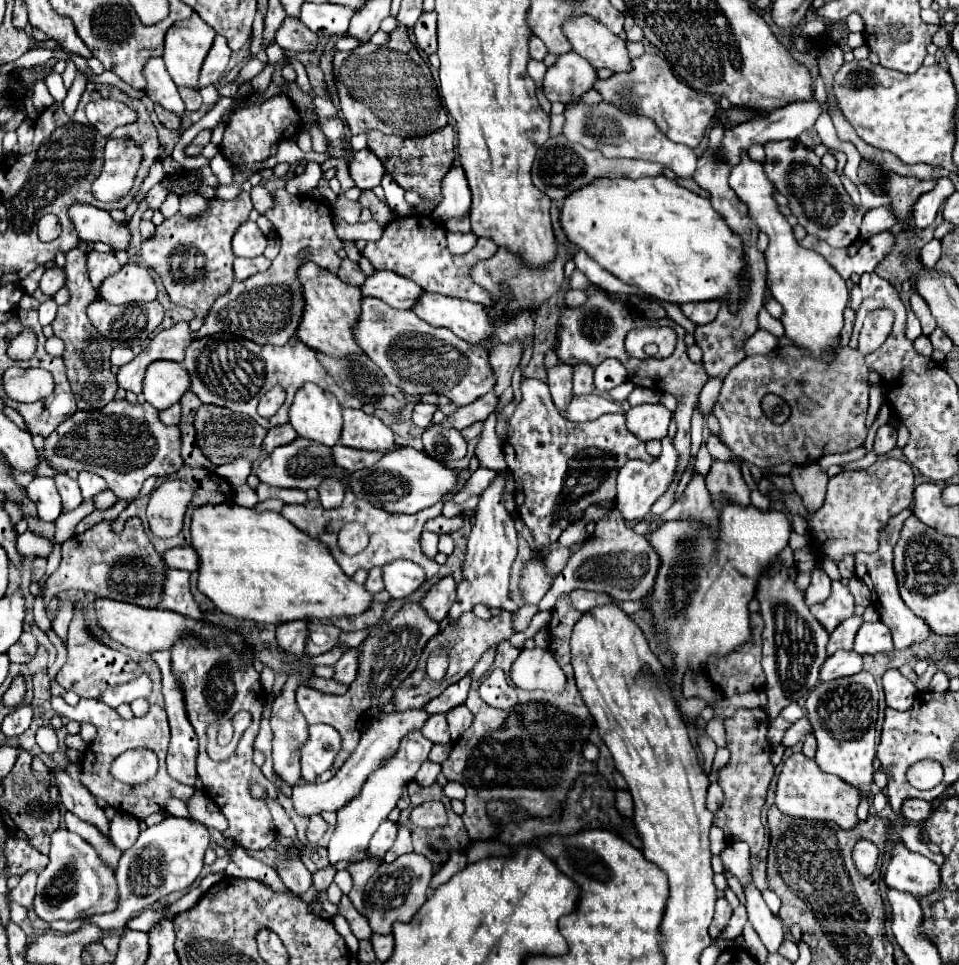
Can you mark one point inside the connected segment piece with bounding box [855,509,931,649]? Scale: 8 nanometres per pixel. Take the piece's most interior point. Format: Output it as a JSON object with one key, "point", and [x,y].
{"point":[876,571]}

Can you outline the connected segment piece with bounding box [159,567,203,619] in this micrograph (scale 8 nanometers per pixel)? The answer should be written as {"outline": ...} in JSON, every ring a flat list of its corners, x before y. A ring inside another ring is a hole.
{"outline":[[165,569,165,583,159,599,159,607,177,611,185,617,203,619,197,603,193,601,193,595,189,591,189,573,179,569]]}

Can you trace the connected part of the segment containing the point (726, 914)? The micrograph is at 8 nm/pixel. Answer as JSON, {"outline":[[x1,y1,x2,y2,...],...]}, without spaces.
{"outline":[[719,897,717,903,715,903,715,917,713,917,713,923,711,923,711,927,709,927,709,935,711,935,713,941,721,935,723,927,729,923,731,915,733,915,733,911,731,911,731,907,727,905,725,897]]}

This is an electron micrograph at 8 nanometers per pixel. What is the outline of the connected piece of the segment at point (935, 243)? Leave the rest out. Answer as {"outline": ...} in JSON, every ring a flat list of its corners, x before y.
{"outline":[[931,239,923,249,921,249,921,259,925,265,935,265,937,259,941,255,941,241,939,239]]}

